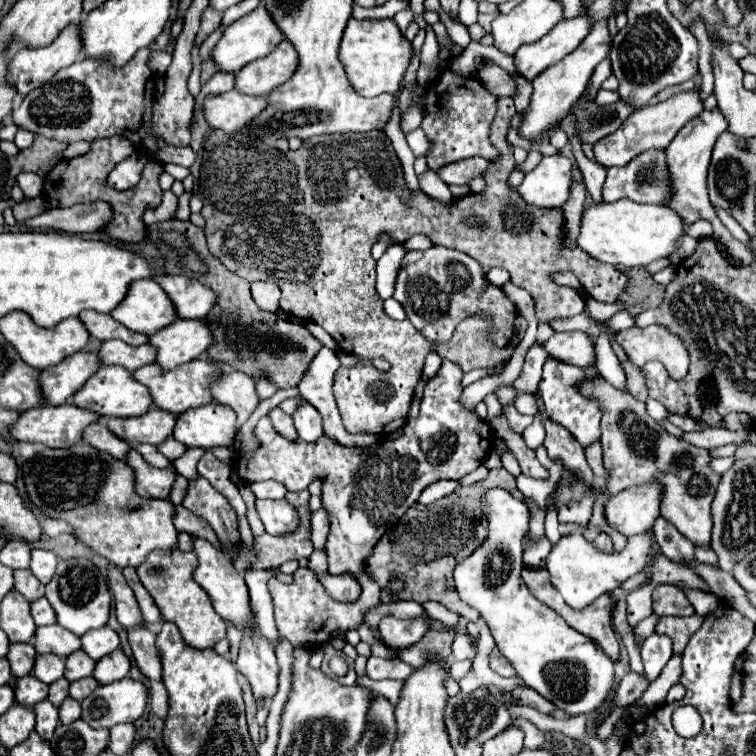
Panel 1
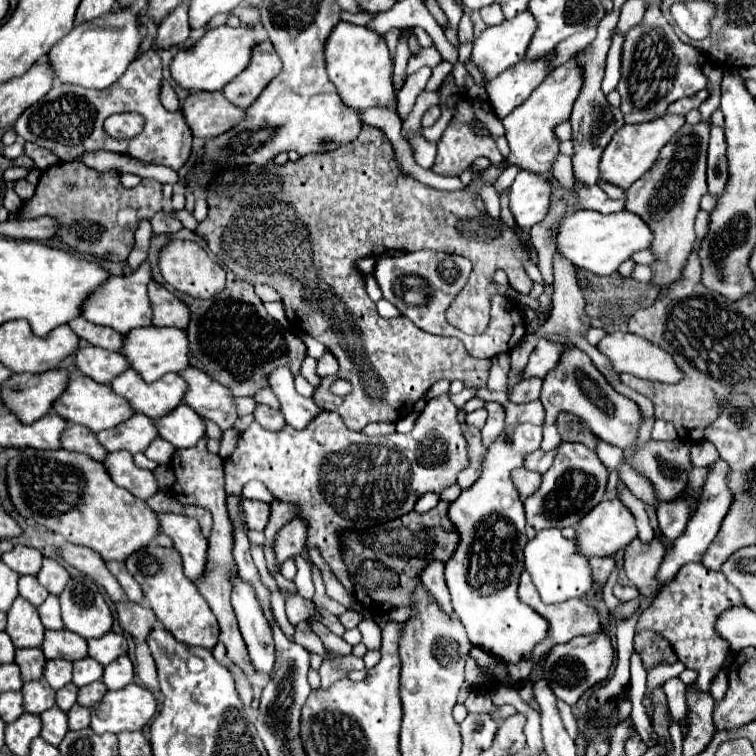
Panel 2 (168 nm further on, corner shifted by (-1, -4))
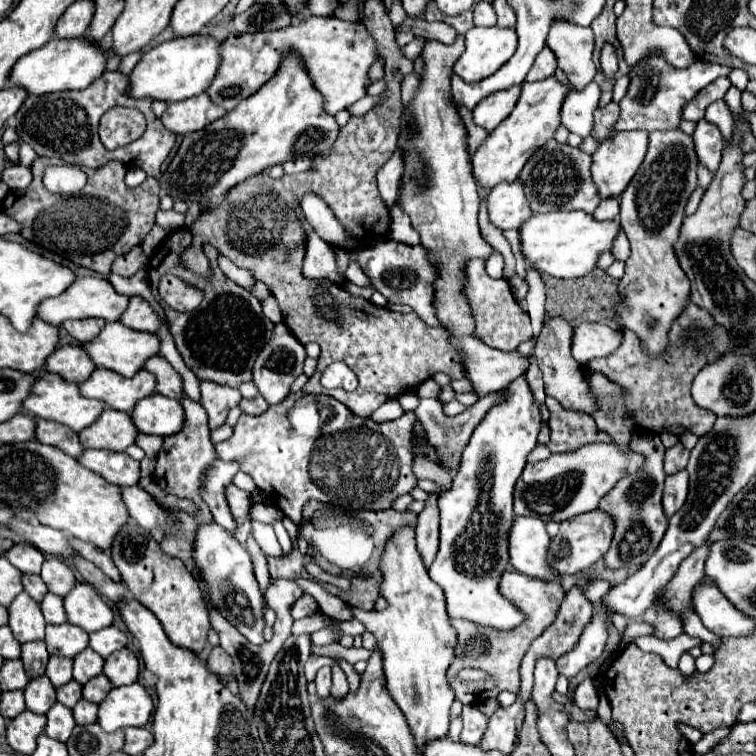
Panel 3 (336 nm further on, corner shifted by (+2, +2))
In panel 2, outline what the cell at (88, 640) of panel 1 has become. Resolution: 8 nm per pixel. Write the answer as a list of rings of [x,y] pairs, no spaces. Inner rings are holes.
[[[113,630],[101,638],[93,638],[87,642],[89,642],[89,656],[95,658],[97,662],[101,662],[103,666],[111,664],[115,658],[119,658],[121,654],[127,652],[125,636],[113,632]]]

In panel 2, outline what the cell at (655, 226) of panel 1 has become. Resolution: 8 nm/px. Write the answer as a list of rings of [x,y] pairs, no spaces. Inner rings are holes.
[[[575,210],[567,214],[557,226],[555,250],[573,262],[575,268],[587,270],[597,276],[609,276],[617,272],[617,266],[631,254],[649,248],[651,230],[643,220],[627,210],[613,214],[599,214],[593,210]]]

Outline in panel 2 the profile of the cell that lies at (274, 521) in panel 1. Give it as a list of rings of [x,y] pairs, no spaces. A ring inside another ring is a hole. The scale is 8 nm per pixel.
[[[243,498],[241,506],[245,512],[245,522],[247,522],[249,530],[263,530],[267,526],[267,520],[269,520],[269,504],[267,502]]]

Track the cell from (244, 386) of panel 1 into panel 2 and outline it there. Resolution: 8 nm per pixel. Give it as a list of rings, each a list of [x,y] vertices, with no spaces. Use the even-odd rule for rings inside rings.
[[[187,366],[183,372],[177,374],[187,382],[183,404],[199,412],[199,416],[217,422],[221,430],[233,428],[237,416],[235,416],[233,396],[231,392],[227,392],[227,388],[211,380],[205,372],[199,372],[197,368],[191,366]]]

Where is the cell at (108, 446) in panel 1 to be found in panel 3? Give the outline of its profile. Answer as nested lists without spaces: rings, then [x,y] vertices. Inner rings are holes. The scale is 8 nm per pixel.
[[[38,420],[36,440],[40,440],[42,444],[56,446],[74,458],[78,458],[84,452],[84,446],[80,444],[78,434],[74,430],[68,430],[68,426],[60,426],[58,422]]]

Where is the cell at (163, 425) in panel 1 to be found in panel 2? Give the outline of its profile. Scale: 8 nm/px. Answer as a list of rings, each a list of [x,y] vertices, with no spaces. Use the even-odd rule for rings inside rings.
[[[133,414],[123,424],[117,424],[115,428],[99,432],[97,440],[107,452],[127,450],[129,454],[137,454],[137,452],[143,452],[157,436],[159,434],[155,432],[155,424],[151,418]]]

